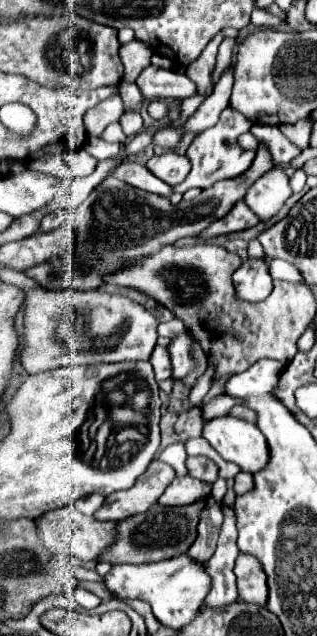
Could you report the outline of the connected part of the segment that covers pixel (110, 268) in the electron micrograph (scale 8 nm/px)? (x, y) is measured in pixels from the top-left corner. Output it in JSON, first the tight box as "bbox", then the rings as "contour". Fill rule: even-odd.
{"bbox":[25,146,273,290],"contour":[[[265,146],[257,148],[257,156],[247,172],[233,180],[221,180],[213,188],[203,190],[191,202],[181,200],[181,204],[171,206],[169,198],[143,192],[133,188],[117,178],[105,178],[91,196],[75,208],[75,250],[71,258],[59,256],[29,268],[25,274],[33,278],[45,290],[97,290],[103,284],[103,276],[115,274],[121,268],[141,262],[147,256],[153,256],[163,246],[175,244],[181,238],[197,236],[211,222],[227,216],[231,208],[243,200],[249,186],[273,168],[271,154]]]}

